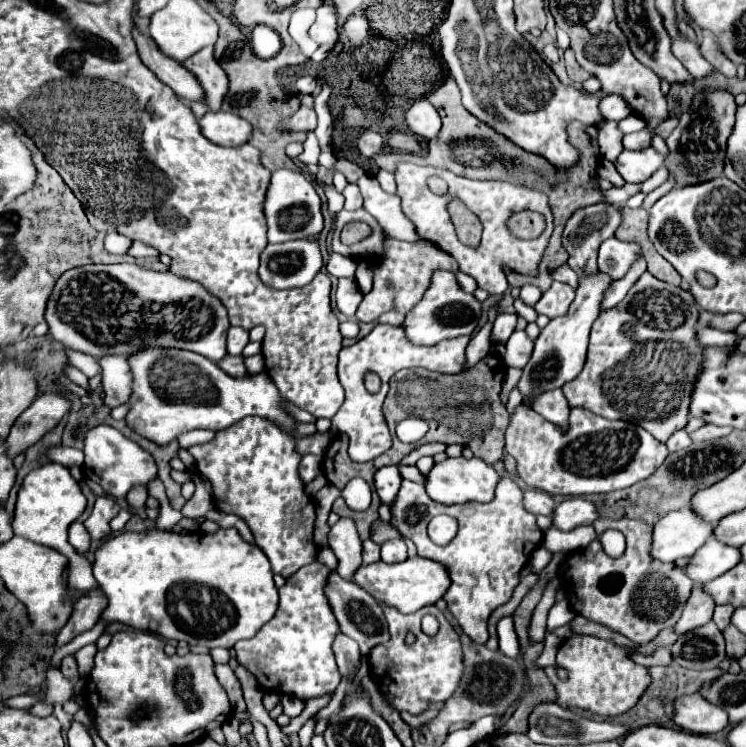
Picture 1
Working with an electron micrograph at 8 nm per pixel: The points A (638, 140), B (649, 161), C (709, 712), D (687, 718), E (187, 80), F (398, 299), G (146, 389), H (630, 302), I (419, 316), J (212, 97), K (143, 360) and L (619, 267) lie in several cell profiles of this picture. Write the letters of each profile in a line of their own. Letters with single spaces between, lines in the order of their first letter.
A
B
C D
E
F
G K
H
I
J
L

